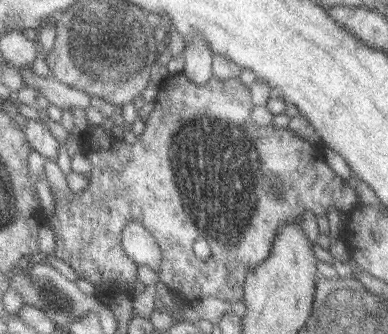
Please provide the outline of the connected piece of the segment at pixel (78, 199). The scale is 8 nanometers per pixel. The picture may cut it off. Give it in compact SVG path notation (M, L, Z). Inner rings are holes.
M181 71L178 73L168 74L166 79L159 84L159 92L157 92L154 99L153 110L148 113L147 118L144 121L143 132L136 136L133 144L127 144L119 139L116 139L111 133L105 132L96 125L91 125L87 136L85 136L82 150L86 157L89 159L91 165L91 172L89 176L86 176L87 184L85 188L78 193L71 193L68 199L62 199L61 197L54 198L54 211L49 218L49 228L54 232L55 237L55 256L61 258L65 262L66 266L69 266L74 271L76 278L81 280L87 280L94 286L100 286L109 292L109 296L113 296L117 293L133 295L134 281L136 280L136 268L133 266L133 262L125 256L121 244L119 244L119 234L121 234L121 228L125 226L125 222L133 220L133 222L139 222L151 236L153 240L157 242L159 250L161 250L161 262L156 270L158 282L167 286L169 290L177 297L181 302L186 304L193 304L195 300L205 297L213 297L219 300L233 304L237 300L242 300L242 284L245 280L245 275L251 272L254 266L257 266L260 262L263 262L267 256L269 256L272 240L275 238L277 229L284 224L291 224L292 222L299 222L300 218L305 212L311 212L316 219L326 218L327 210L329 206L333 206L335 210L340 213L348 214L350 210L360 205L358 195L356 192L347 185L347 182L343 180L339 175L336 175L325 163L323 154L317 152L313 146L310 146L305 140L302 140L287 129L281 129L271 124L267 126L257 126L250 119L250 112L252 111L252 102L250 99L250 89L244 85L238 77L230 79L218 79L211 75L205 84L198 85L192 83ZM197 238L203 238L207 240L209 248L211 248L211 258L207 260L197 260L191 252L191 244L197 240Z

